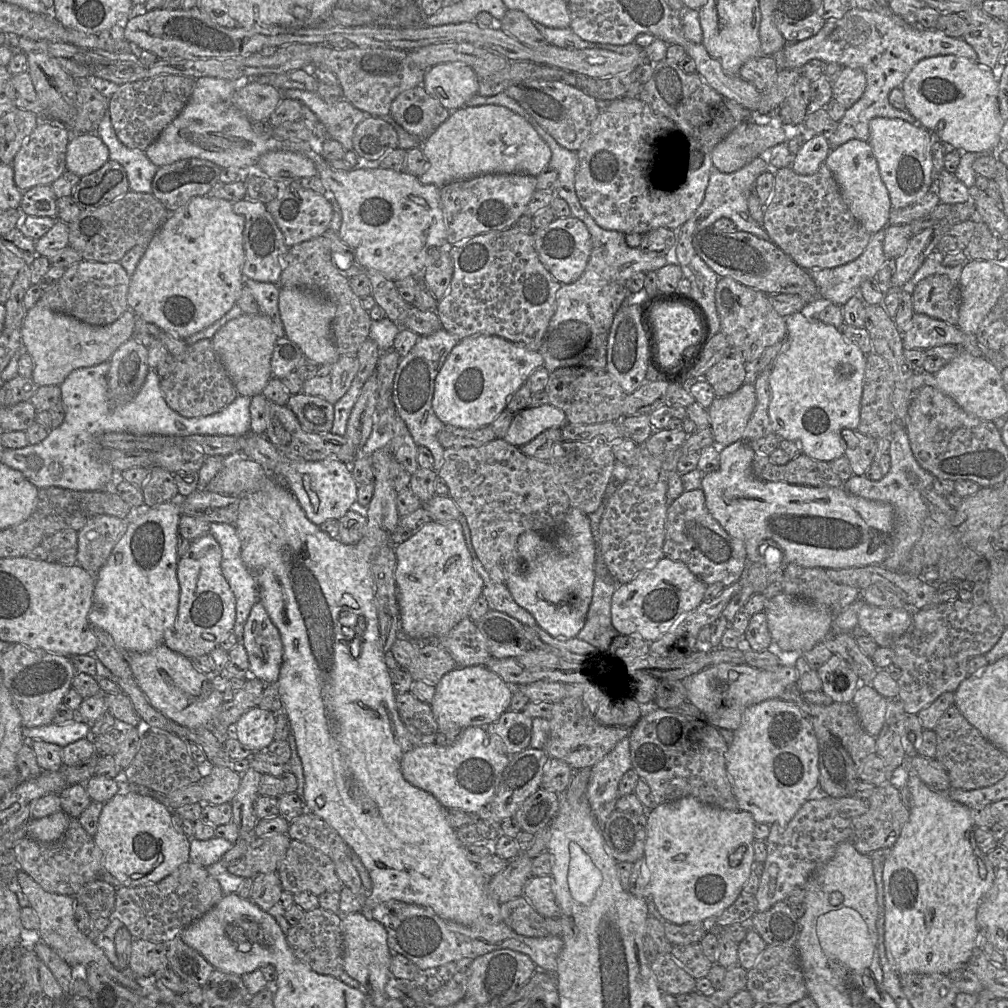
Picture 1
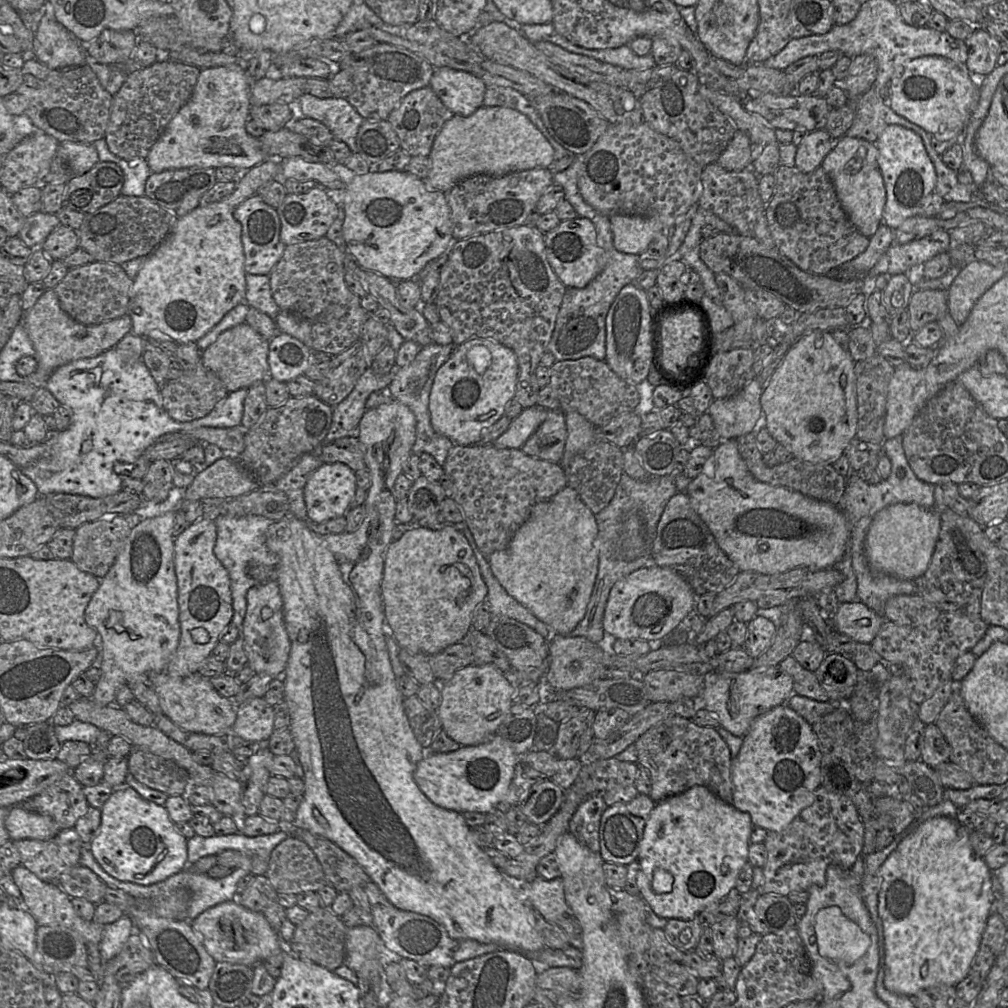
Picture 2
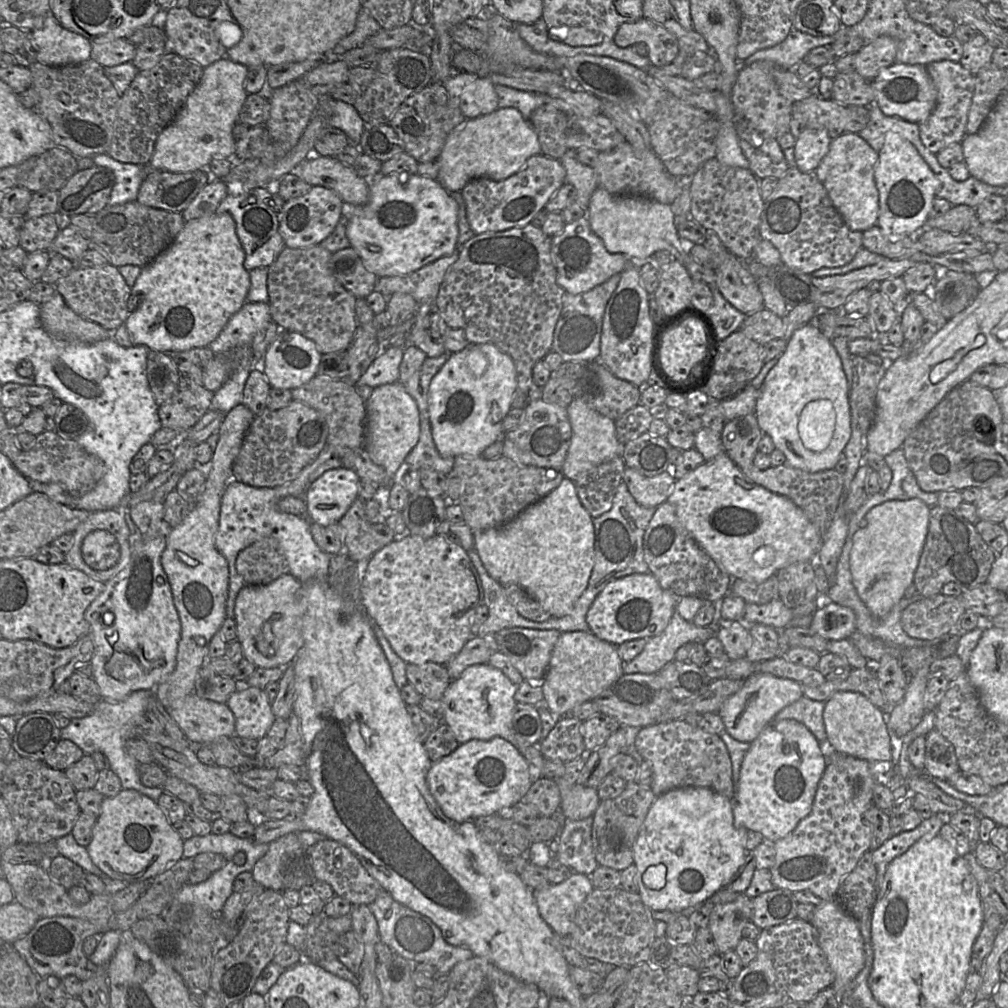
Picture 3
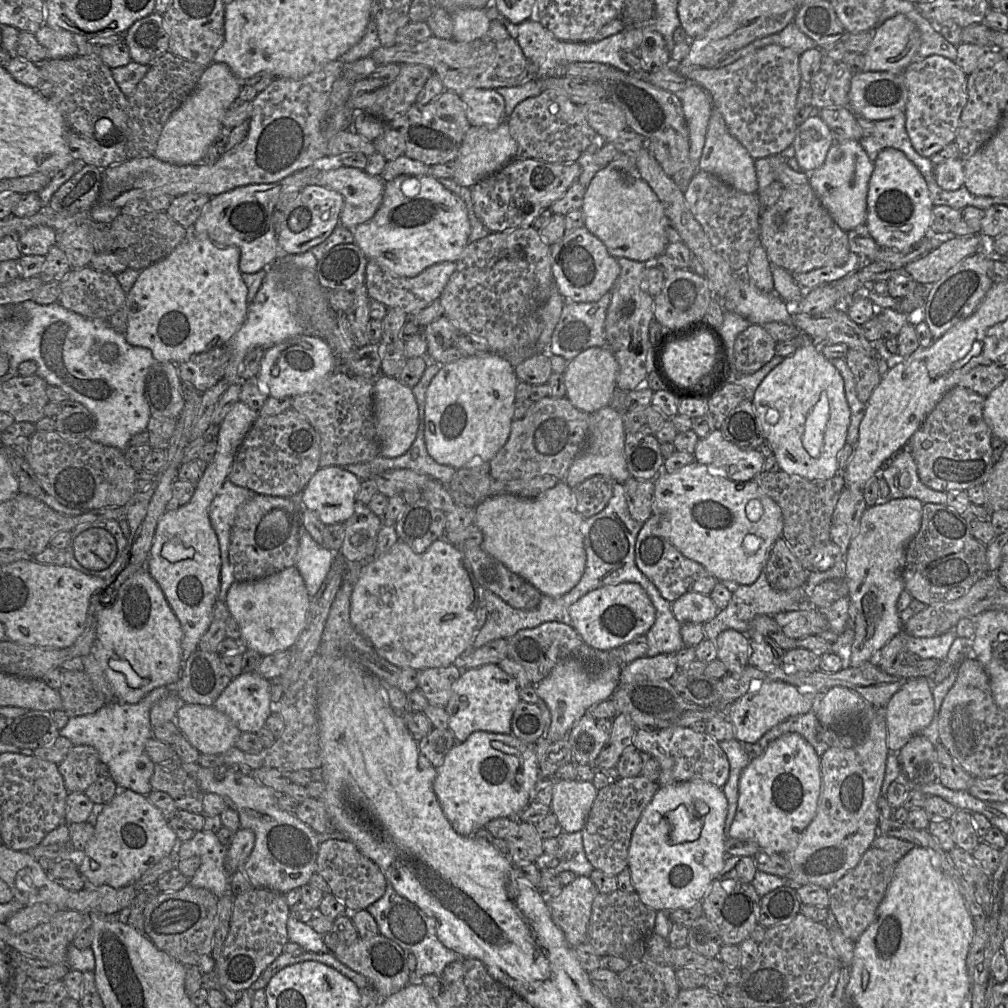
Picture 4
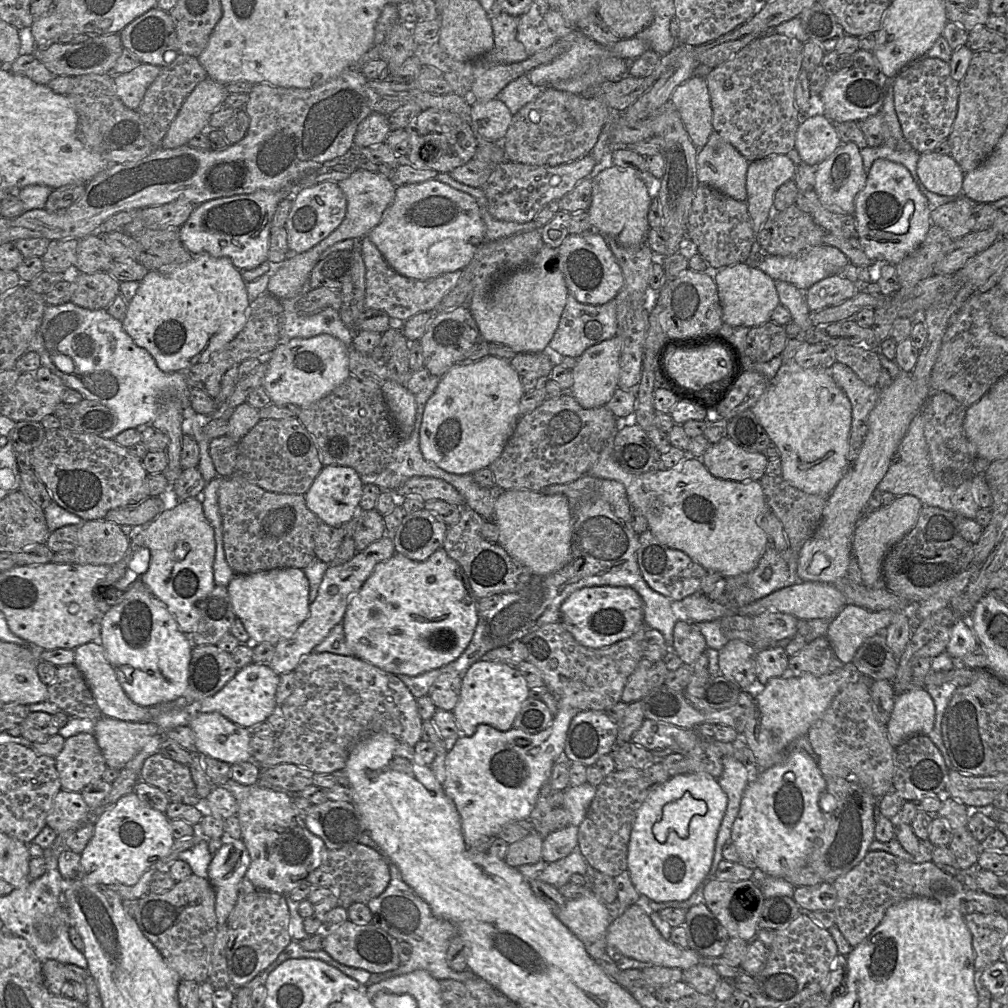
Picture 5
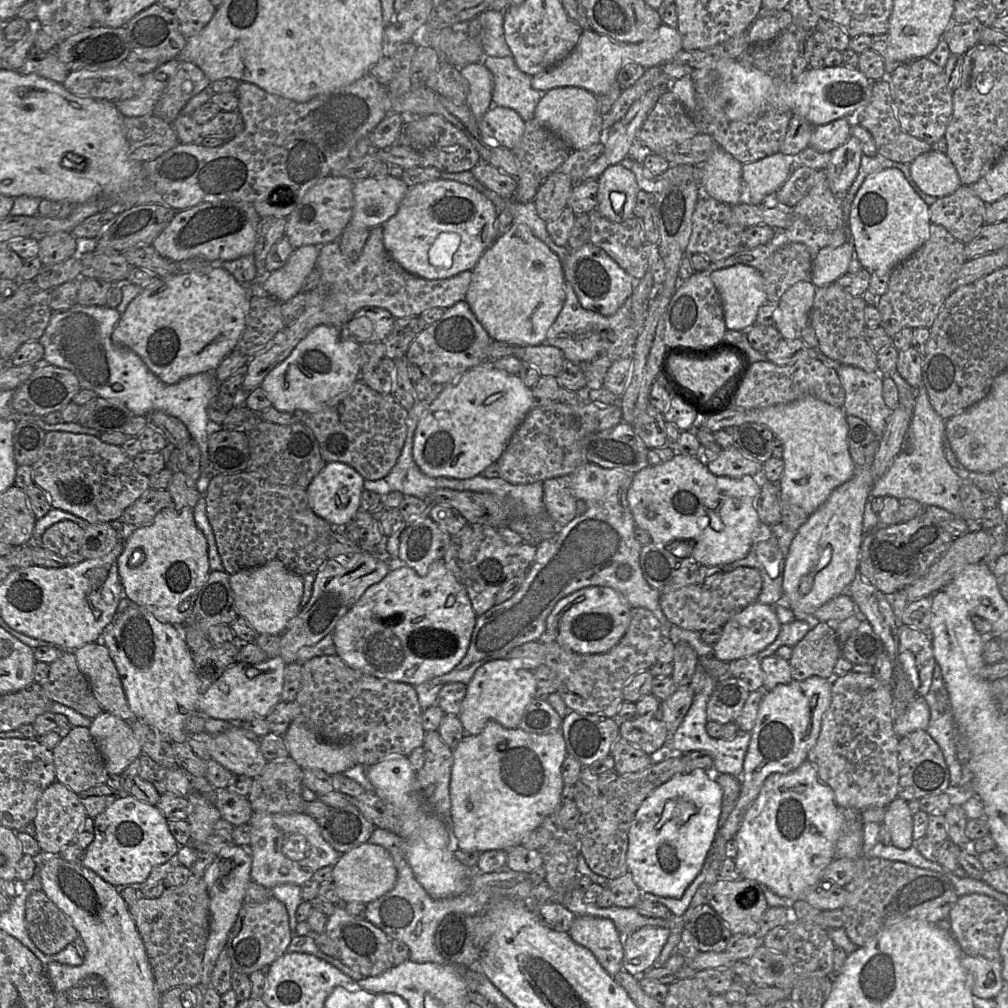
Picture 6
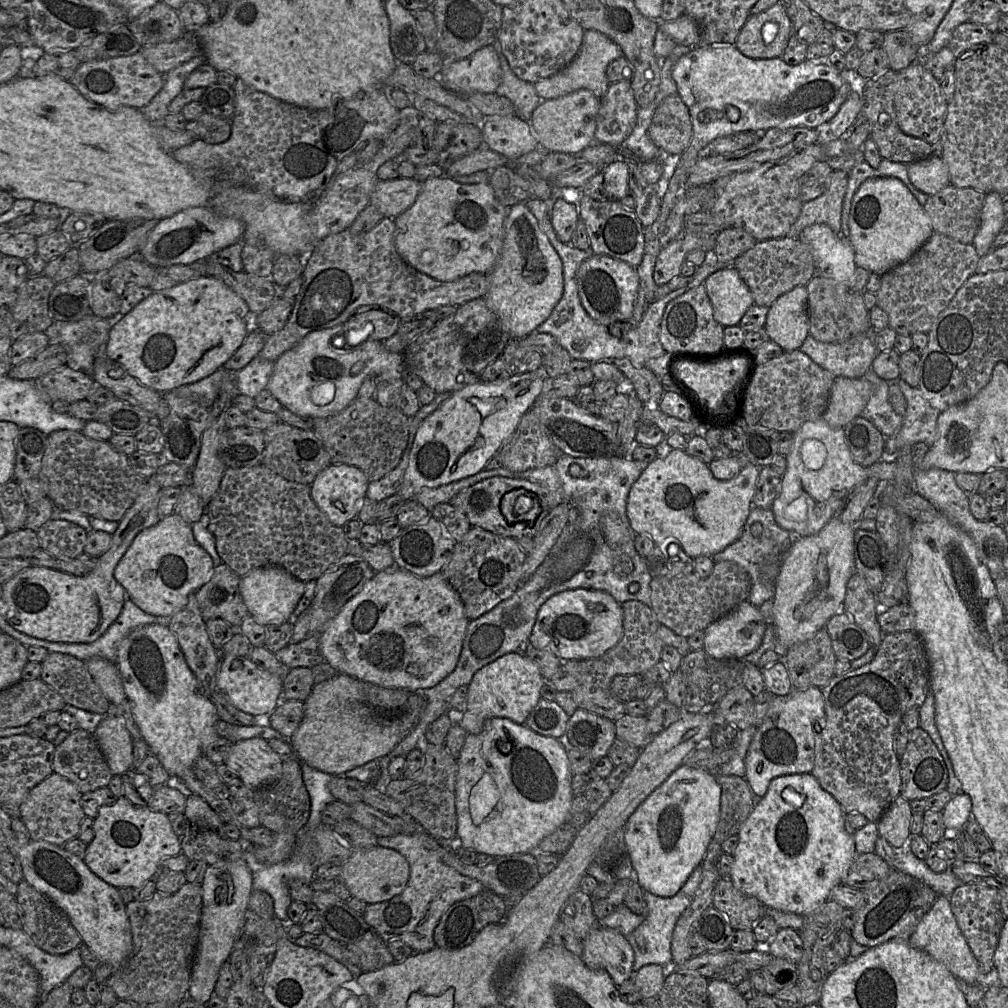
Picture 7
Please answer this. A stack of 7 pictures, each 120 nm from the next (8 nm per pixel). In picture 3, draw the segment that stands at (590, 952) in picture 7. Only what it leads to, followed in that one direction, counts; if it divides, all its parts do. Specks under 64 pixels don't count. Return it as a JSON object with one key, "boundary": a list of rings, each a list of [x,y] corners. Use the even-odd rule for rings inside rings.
{"boundary":[[[572,873],[561,883],[533,891],[544,921],[558,936],[569,936],[578,909],[593,889],[590,876]]]}

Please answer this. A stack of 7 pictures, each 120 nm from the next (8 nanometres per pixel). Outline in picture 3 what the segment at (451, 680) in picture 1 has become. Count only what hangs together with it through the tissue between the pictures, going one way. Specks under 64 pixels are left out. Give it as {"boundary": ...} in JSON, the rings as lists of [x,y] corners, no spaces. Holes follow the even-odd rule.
{"boundary":[[[488,663],[470,666],[458,678],[451,681],[442,697],[443,722],[450,727],[459,744],[473,739],[490,740],[494,737],[509,741],[528,762],[530,776],[534,782],[542,777],[544,757],[538,745],[517,740],[512,724],[517,690],[518,685],[512,683],[501,670]]]}

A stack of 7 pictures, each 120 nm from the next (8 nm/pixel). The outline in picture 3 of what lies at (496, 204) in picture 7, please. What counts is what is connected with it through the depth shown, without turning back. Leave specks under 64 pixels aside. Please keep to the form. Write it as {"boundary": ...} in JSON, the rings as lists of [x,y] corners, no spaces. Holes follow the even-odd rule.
{"boundary":[[[407,172],[392,173],[382,176],[376,183],[369,183],[368,201],[354,208],[346,235],[369,272],[378,278],[406,276],[453,254],[459,236],[457,220],[458,204],[437,180]]]}

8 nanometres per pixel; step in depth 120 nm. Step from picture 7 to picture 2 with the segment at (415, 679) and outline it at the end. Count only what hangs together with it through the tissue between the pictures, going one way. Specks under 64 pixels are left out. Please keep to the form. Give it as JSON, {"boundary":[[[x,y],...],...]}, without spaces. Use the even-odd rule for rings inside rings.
{"boundary":[[[415,526],[385,551],[381,584],[385,624],[399,647],[410,653],[429,656],[459,643],[471,629],[474,609],[486,600],[487,591],[463,531]]]}

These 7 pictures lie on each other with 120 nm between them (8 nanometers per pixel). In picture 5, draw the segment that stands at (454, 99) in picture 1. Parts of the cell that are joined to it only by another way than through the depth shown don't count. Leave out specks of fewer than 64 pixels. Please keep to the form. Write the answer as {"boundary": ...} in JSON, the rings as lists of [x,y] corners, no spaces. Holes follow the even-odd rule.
{"boundary":[[[501,100],[471,101],[471,127],[478,136],[492,142],[501,142],[512,122],[512,113]]]}

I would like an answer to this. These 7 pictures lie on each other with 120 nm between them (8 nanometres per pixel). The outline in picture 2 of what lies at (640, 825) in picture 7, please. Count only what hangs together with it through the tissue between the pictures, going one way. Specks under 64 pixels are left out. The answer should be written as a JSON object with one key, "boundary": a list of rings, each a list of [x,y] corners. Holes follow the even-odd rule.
{"boundary":[[[693,786],[684,792],[669,796],[657,802],[646,822],[640,843],[640,851],[637,859],[641,866],[637,874],[637,884],[640,891],[639,895],[642,896],[652,910],[660,917],[682,920],[690,920],[694,917],[698,917],[698,914],[708,905],[719,901],[721,898],[725,897],[732,888],[735,888],[737,876],[744,864],[748,861],[749,837],[752,827],[753,824],[749,813],[738,810],[734,805],[725,802],[705,786]]]}

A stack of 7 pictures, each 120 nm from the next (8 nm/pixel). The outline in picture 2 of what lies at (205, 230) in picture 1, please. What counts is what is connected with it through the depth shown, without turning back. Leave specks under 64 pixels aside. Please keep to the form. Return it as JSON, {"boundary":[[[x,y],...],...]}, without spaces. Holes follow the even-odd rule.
{"boundary":[[[268,158],[254,166],[238,182],[232,194],[205,207],[197,207],[179,217],[169,235],[149,254],[133,280],[127,314],[131,317],[132,333],[143,338],[152,330],[159,330],[177,344],[193,342],[208,333],[238,304],[245,301],[246,272],[241,240],[242,226],[234,218],[234,209],[245,200],[257,195],[258,189],[270,180],[284,183],[281,160]]]}

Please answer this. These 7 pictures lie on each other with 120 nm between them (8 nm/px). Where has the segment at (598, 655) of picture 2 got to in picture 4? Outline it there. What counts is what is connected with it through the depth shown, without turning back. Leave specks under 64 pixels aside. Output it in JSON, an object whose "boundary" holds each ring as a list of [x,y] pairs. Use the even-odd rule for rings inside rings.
{"boundary":[[[574,658],[560,660],[550,674],[536,685],[536,692],[548,706],[552,722],[542,737],[559,740],[568,737],[572,727],[583,717],[588,709],[610,697],[620,683],[622,668],[627,664],[609,663],[608,667],[598,676],[592,677],[583,665]]]}

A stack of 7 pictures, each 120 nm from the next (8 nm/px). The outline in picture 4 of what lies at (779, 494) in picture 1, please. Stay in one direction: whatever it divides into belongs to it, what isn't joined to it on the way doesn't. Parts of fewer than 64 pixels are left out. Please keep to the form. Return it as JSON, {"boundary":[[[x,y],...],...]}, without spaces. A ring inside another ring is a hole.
{"boundary":[[[696,461],[676,472],[660,472],[654,479],[652,514],[664,515],[670,524],[671,543],[687,558],[701,564],[719,581],[751,585],[765,568],[774,542],[782,537],[783,517],[777,503],[754,481],[737,482]]]}

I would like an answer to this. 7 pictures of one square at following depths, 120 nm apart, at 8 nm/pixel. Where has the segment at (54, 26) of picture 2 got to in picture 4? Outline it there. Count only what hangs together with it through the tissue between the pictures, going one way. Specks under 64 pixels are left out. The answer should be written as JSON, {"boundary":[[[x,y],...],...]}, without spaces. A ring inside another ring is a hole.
{"boundary":[[[43,25],[35,34],[37,41],[46,48],[51,60],[78,56],[75,33]]]}

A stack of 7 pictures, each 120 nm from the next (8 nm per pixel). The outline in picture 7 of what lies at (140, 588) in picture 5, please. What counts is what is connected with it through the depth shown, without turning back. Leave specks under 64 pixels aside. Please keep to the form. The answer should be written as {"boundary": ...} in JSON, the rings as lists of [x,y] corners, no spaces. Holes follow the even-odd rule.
{"boundary":[[[148,624],[133,629],[118,648],[117,666],[135,722],[150,753],[160,761],[172,778],[179,781],[182,772],[192,769],[194,761],[199,756],[204,756],[207,746],[220,737],[215,730],[219,718],[216,706],[202,692],[168,626]]]}

